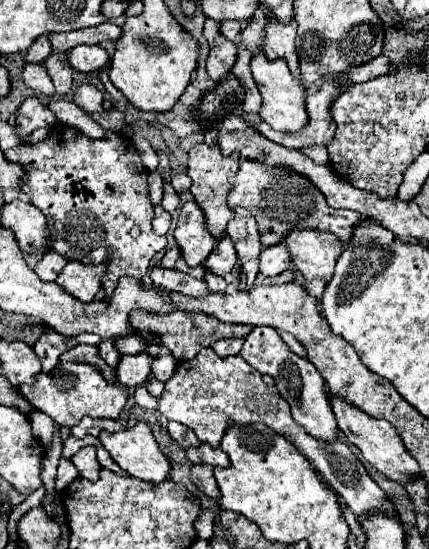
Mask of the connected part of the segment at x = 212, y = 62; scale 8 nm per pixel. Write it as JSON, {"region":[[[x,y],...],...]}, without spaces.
{"region":[[[206,20],[204,26],[204,36],[210,44],[206,72],[214,82],[222,82],[236,64],[236,44],[222,38],[222,34],[218,34],[218,26],[220,26],[218,22],[210,22],[210,20]]]}

